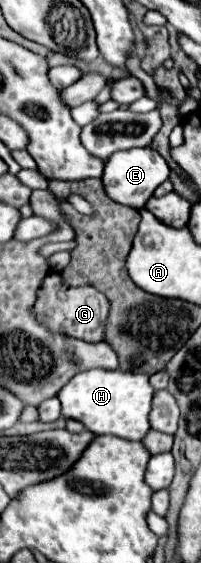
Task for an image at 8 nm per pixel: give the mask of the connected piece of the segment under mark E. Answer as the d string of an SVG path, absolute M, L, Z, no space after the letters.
M135 147L135 149L127 149L127 151L117 151L113 153L113 157L109 157L109 161L105 163L105 173L103 173L103 183L105 183L105 191L109 193L109 197L113 197L113 201L133 207L133 209L143 209L145 203L151 199L153 191L169 179L169 165L167 161L151 147Z

